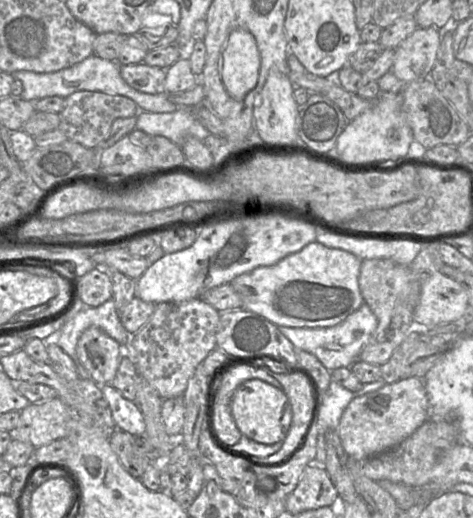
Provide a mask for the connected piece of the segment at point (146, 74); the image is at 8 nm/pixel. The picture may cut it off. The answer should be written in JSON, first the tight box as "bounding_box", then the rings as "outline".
{"bounding_box":[120,62,166,94],"outline":[[[143,62],[120,65],[123,80],[132,88],[148,94],[165,93],[166,69],[152,67]]]}

